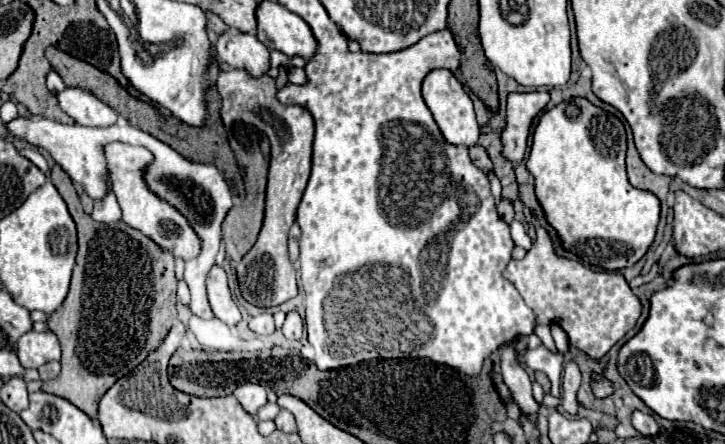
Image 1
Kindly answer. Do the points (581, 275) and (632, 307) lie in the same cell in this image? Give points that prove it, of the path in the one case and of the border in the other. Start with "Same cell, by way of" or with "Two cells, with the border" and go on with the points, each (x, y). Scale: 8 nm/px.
Same cell, by way of (613, 281)

